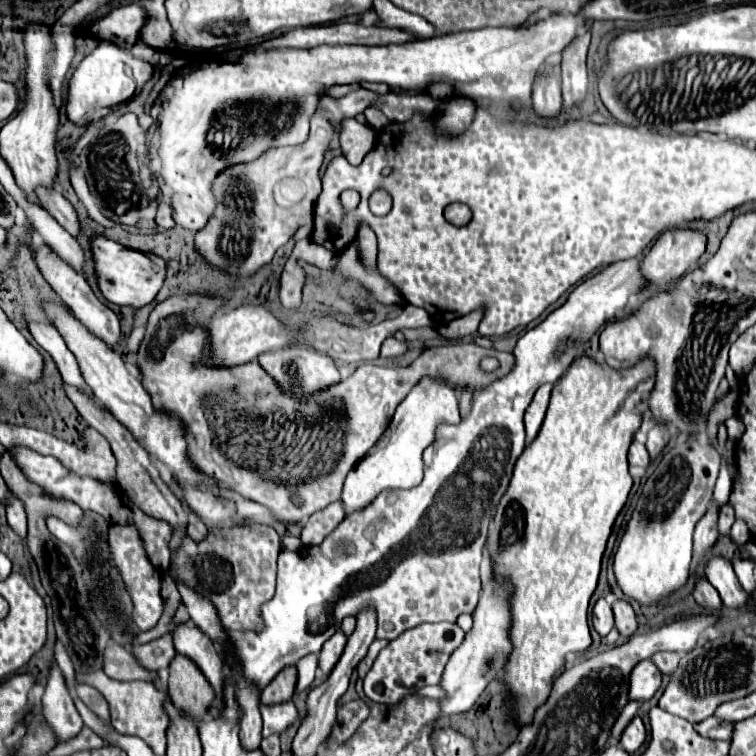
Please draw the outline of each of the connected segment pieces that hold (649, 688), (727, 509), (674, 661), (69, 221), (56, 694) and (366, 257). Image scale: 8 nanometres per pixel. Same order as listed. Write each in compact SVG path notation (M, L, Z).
M652 660L640 662L640 666L632 670L630 700L640 700L640 702L650 700L654 692L660 688L660 684L662 684L662 672L658 670L658 666Z
M727 503L720 508L718 518L719 537L728 535L735 521L735 513L733 508Z
M668 652L668 654L654 654L652 660L656 660L656 664L660 666L660 670L664 674L672 674L676 668L678 668L678 662L680 658L674 654L674 652Z
M54 190L52 196L48 194L40 194L40 200L44 204L44 208L56 218L56 222L68 230L74 238L78 238L82 226L80 226L80 220L78 220L78 212L74 210L74 206L60 194Z
M56 662L52 664L50 676L48 676L48 686L42 696L42 708L44 708L44 720L54 732L56 744L68 742L70 738L80 734L84 724L68 694L68 688L64 684L62 672L56 666Z
M360 224L358 230L358 242L360 242L360 256L368 266L376 264L376 234L368 224Z

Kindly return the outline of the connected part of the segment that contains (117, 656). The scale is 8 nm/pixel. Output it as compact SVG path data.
M112 644L108 648L108 654L104 654L104 672L110 678L116 680L154 680L154 674L150 670L146 670L136 658L134 654L120 646L120 644Z

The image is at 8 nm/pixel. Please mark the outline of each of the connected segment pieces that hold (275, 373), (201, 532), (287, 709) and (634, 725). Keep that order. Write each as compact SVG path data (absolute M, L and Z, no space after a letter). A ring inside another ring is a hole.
M280 348L274 352L264 352L258 356L258 362L272 378L294 394L310 394L312 390L322 390L332 382L340 382L340 372L336 370L332 358L308 348Z
M192 518L190 524L188 524L188 536L198 544L208 536L208 528L198 518Z
M284 702L280 706L264 706L260 704L262 720L264 720L264 730L262 736L268 738L270 734L282 734L286 732L294 722L300 720L300 714L294 706L294 702Z
M634 716L634 720L632 720L632 722L628 724L628 728L624 730L624 734L622 734L622 738L620 738L620 744L624 746L626 752L634 754L634 752L644 744L644 740L646 740L646 728L644 728L640 716Z

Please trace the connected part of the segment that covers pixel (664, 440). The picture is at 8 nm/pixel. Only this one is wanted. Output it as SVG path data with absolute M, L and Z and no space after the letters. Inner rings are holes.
M654 426L654 428L648 432L646 448L648 448L650 460L654 460L654 458L666 448L666 444L670 442L670 436L672 436L672 432L670 432L670 430L664 430L664 426Z

